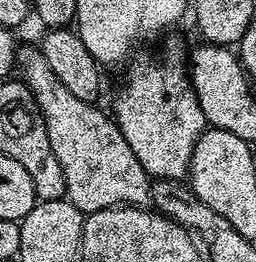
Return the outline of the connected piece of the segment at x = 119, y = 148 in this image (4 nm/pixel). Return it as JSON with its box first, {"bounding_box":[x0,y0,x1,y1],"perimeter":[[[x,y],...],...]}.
{"bounding_box":[16,46,152,217],"perimeter":[[[21,46],[16,52],[19,78],[34,93],[34,101],[40,107],[46,121],[46,133],[50,133],[50,149],[66,173],[66,198],[80,214],[87,217],[107,207],[121,205],[144,205],[152,197],[152,179],[142,169],[138,157],[130,149],[122,129],[115,118],[99,111],[96,103],[87,103],[74,97],[50,69],[39,46]]]}

